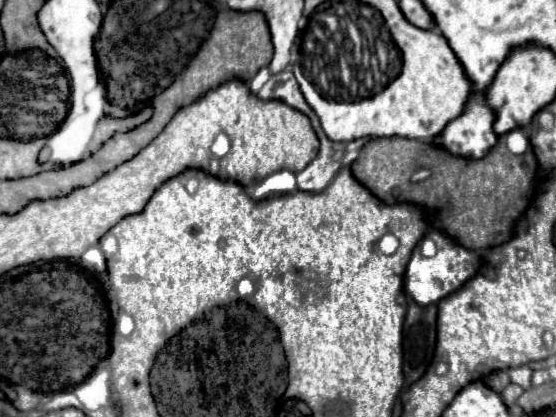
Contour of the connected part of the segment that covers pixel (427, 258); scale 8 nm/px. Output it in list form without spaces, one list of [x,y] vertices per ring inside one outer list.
[[[430,230],[421,241],[420,249],[422,255],[417,255],[419,251],[413,251],[413,255],[407,263],[407,271],[405,271],[405,293],[419,307],[437,303],[439,299],[447,297],[449,293],[457,291],[459,287],[463,287],[463,283],[467,279],[471,279],[483,263],[483,259],[479,255],[467,251],[465,247],[455,245],[447,235],[443,235],[443,231]]]

